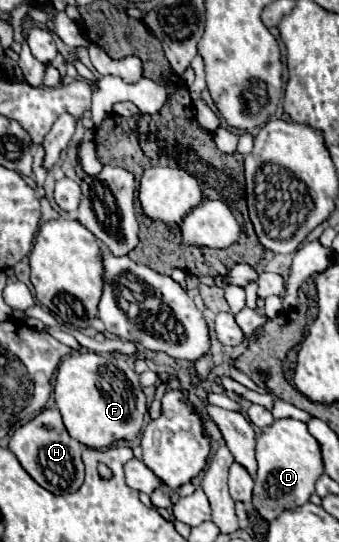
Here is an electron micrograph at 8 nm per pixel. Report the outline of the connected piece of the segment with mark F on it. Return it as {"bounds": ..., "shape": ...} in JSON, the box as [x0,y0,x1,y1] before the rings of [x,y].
{"bounds":[53,351,147,449],"shape":[[[93,351],[73,353],[59,363],[53,397],[69,435],[91,449],[105,449],[119,439],[135,439],[147,413],[139,375],[127,359]]]}

